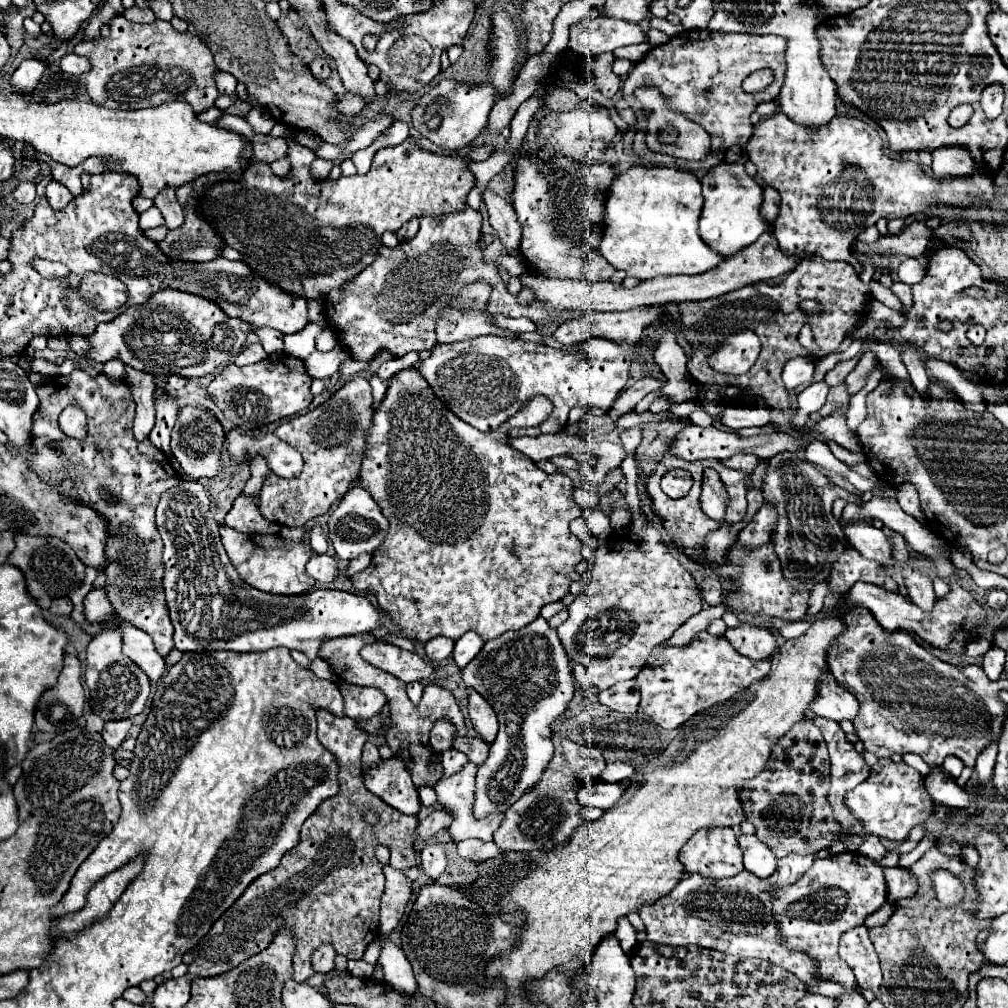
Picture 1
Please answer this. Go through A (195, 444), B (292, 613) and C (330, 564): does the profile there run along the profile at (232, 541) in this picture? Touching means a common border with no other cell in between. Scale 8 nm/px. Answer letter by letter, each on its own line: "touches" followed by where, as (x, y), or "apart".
A: apart
B: touches (247, 582)
C: touches (307, 572)

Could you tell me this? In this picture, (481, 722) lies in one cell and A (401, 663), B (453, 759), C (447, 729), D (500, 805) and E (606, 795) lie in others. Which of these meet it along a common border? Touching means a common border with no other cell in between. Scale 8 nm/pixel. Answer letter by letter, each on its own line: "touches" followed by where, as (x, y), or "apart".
A: apart
B: apart
C: apart
D: touches (493, 710)
E: apart

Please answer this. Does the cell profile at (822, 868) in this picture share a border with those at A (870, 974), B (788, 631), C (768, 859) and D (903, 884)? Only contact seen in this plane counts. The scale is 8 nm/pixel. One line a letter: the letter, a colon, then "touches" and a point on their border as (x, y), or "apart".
A: touches (842, 960)
B: apart
C: apart
D: touches (886, 881)

